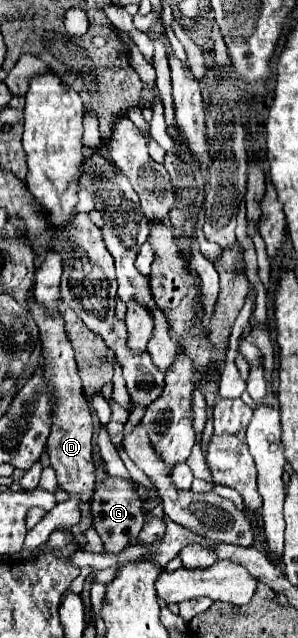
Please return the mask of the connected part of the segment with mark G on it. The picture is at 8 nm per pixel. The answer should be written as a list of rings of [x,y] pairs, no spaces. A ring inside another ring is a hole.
[[[106,477],[102,481],[102,485],[98,485],[94,491],[92,515],[94,515],[94,527],[96,527],[102,543],[104,543],[104,549],[114,551],[114,553],[126,549],[144,525],[142,499],[138,495],[134,481],[124,479],[124,477]]]

